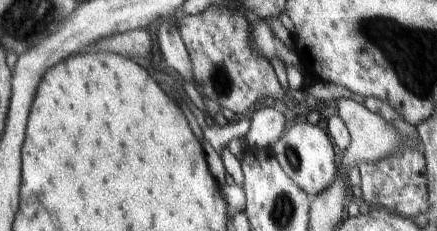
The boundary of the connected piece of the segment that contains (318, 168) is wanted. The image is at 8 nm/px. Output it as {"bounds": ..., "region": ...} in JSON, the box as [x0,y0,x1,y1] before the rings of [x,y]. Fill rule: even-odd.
{"bounds":[270,119,338,195],"region":[[[297,119],[290,123],[281,139],[270,149],[283,171],[307,195],[320,194],[335,179],[338,166],[335,161],[334,143],[325,130],[307,120]]]}

